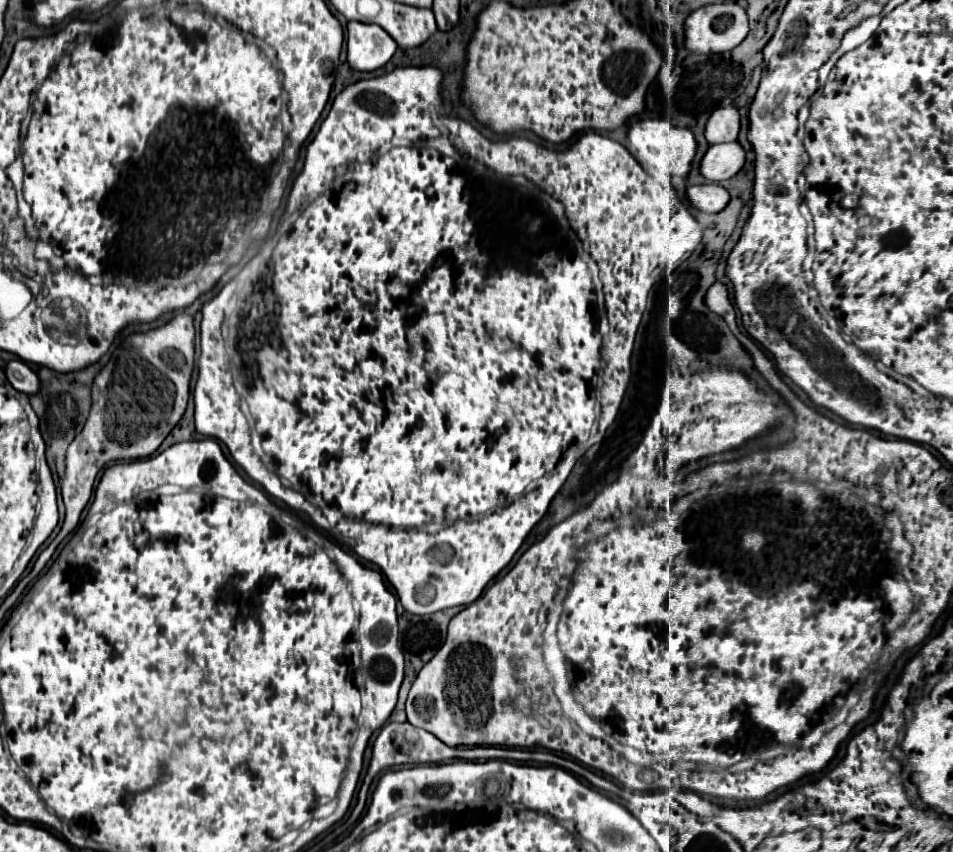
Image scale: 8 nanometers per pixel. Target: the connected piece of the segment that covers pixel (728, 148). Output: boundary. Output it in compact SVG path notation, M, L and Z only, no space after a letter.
M739 142L713 144L701 160L701 174L711 182L733 178L745 164L745 150Z

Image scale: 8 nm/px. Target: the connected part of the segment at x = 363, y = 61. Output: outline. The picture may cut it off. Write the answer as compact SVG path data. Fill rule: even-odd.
M347 24L347 60L351 68L371 72L385 66L397 50L395 40L377 24Z

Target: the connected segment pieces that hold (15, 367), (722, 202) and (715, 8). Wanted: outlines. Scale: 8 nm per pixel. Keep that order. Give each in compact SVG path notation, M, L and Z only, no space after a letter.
M21 360L9 362L5 368L5 374L15 390L29 394L29 396L39 392L39 376L25 362L21 362Z
M721 184L687 186L689 202L701 212L721 212L729 202L729 192Z
M707 4L693 10L685 20L685 46L699 54L719 54L735 48L749 32L747 12L739 4Z

